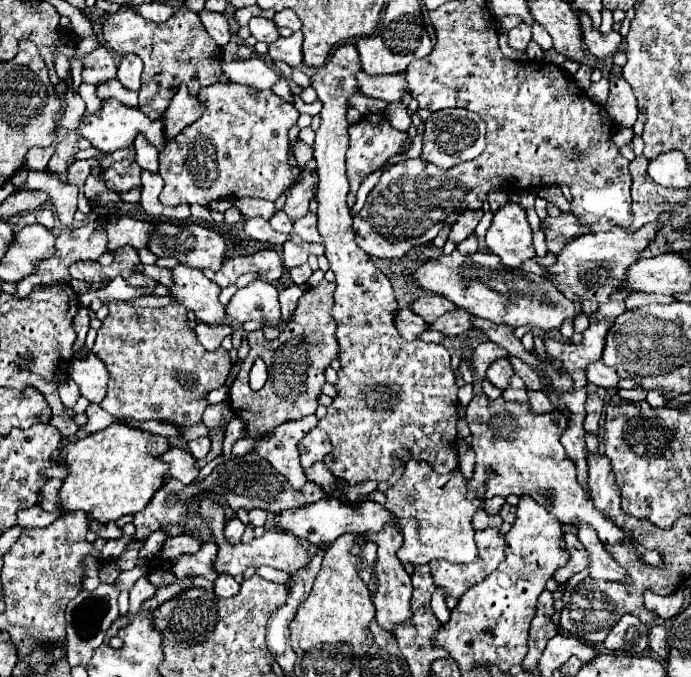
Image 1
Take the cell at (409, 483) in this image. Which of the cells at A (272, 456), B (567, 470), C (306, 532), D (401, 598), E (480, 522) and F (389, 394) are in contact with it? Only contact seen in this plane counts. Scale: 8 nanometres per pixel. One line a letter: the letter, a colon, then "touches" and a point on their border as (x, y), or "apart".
A: apart
B: touches (475, 496)
C: touches (389, 511)
D: touches (400, 546)
E: touches (472, 519)
F: touches (429, 465)

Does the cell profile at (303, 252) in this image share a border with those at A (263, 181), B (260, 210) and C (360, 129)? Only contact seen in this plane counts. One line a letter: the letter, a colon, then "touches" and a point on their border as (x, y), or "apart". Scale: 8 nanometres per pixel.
A: apart
B: apart
C: apart

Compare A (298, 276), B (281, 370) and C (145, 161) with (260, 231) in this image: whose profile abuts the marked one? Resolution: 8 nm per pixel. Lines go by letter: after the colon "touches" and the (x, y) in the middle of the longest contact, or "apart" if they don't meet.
A: apart
B: apart
C: apart

